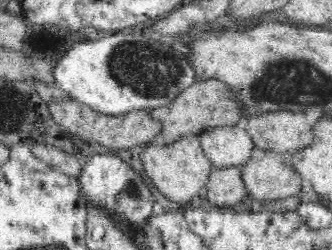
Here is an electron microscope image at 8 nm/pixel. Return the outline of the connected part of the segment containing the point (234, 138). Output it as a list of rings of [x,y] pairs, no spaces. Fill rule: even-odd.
[[[245,123],[213,126],[200,134],[201,146],[213,167],[242,166],[256,148]]]

